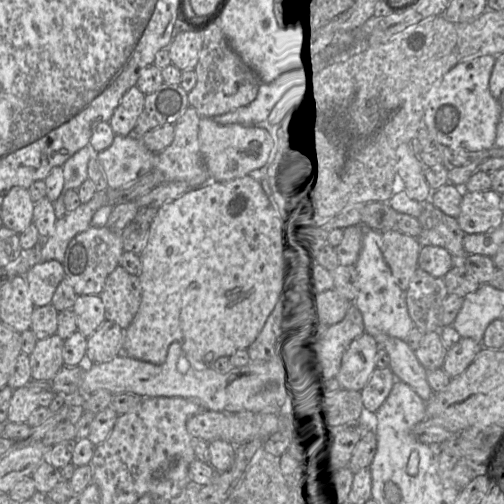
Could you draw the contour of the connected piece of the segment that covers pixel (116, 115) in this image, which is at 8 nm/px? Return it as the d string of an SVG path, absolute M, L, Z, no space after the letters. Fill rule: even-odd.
M136 86L123 95L109 121L115 135L129 136L132 134L143 110L145 96Z

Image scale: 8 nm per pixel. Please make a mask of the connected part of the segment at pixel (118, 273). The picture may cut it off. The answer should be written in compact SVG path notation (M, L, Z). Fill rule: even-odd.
M118 266L107 277L99 297L105 307L106 320L115 322L125 330L132 323L141 304L140 278Z

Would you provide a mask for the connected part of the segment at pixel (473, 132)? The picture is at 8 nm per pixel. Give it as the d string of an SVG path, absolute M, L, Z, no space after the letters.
M479 56L458 63L421 99L421 119L433 140L449 148L468 151L488 150L495 146L501 115L501 105L489 89L495 57Z

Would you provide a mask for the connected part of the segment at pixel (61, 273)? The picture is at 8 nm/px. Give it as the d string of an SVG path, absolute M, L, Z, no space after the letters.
M51 260L35 264L24 276L35 307L40 307L51 304L56 288L65 278L65 271L61 262Z

